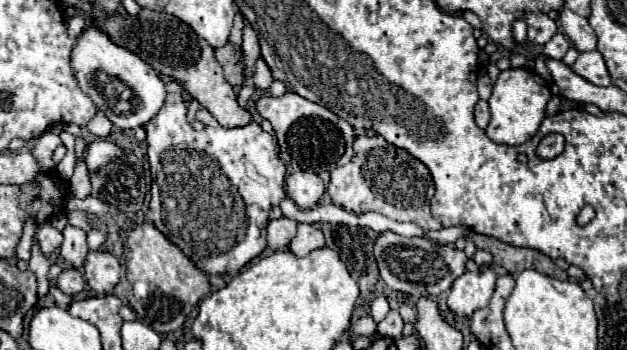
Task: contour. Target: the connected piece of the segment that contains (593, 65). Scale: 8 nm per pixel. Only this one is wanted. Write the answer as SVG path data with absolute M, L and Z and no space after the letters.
M597 50L581 52L571 68L575 74L579 74L581 78L585 78L595 86L611 86L611 76L607 72L605 60Z

